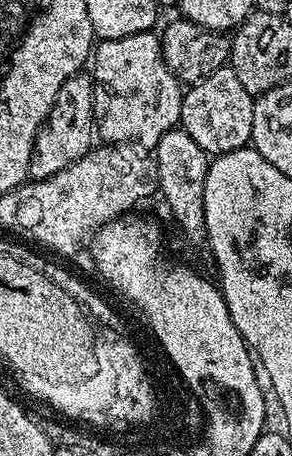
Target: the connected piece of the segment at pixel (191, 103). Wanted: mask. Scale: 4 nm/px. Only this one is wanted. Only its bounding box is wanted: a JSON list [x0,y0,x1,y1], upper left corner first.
[179,68,254,156]

